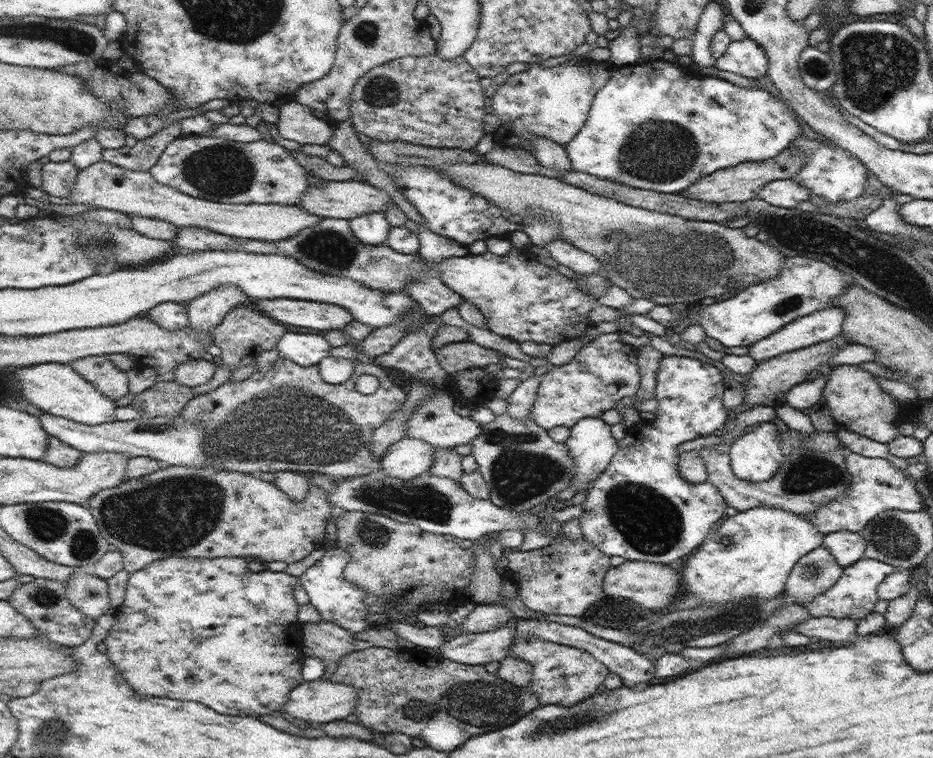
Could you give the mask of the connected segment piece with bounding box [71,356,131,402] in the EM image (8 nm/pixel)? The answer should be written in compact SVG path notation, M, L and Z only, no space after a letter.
M87 356L71 366L77 368L103 394L111 396L117 402L125 402L127 394L131 394L129 372L119 368L109 356Z

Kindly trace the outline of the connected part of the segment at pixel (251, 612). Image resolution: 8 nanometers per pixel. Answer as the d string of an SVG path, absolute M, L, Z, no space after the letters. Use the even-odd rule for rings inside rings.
M171 556L165 560L157 560L151 566L147 566L145 570L139 570L129 576L131 578L127 582L125 602L123 602L123 606L117 608L117 624L109 632L109 638L105 640L103 648L109 654L109 658L115 660L115 664L119 664L119 672L123 672L123 676L127 676L131 686L143 698L167 696L167 698L175 698L175 700L195 700L195 702L207 704L209 708L215 708L215 712L223 712L223 714L231 714L231 716L259 716L259 714L275 714L275 712L283 710L283 706L289 702L289 692L295 686L305 682L301 676L301 668L303 668L303 660L305 660L301 656L303 624L297 620L299 606L293 600L293 588L299 582L295 576L291 576L287 572L271 572L269 568L261 570L261 572L249 572L245 558L231 558L231 556L217 558L217 564L215 564L215 558L193 560L193 558Z

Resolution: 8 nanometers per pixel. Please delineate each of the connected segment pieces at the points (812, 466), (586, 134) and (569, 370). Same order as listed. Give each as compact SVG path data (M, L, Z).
M801 444L791 454L783 456L783 462L779 464L777 472L765 482L749 482L749 480L737 478L731 470L729 454L717 454L715 448L701 448L695 452L699 452L699 456L705 462L707 482L711 486L715 486L721 492L725 504L733 506L737 512L743 512L749 508L759 508L759 506L771 506L771 508L781 508L787 512L807 516L807 514L815 514L817 508L847 494L849 486L851 486L851 474L843 466L845 458L847 458L843 448L839 448L837 454L829 454L829 452L821 454L821 452L815 452L813 448L809 448L807 444Z
M649 58L629 66L617 66L611 72L607 84L595 94L587 124L583 124L579 134L563 148L575 172L613 180L635 190L681 194L689 184L723 168L733 168L743 162L765 162L779 156L799 134L801 128L793 120L793 114L779 98L765 90L739 88L705 72L693 74L691 68L683 68L681 60Z
M619 332L601 334L589 340L571 362L563 366L551 366L543 372L529 418L537 424L537 428L545 430L555 426L573 428L585 416L599 418L603 412L615 408L623 396L635 396L639 382L641 376L637 366L637 350L629 344L623 344Z

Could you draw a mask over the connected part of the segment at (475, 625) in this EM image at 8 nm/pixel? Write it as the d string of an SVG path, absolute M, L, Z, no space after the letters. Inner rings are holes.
M481 604L471 610L471 614L463 620L461 630L467 634L481 634L481 632L493 632L507 624L509 620L515 620L513 612L501 604Z

